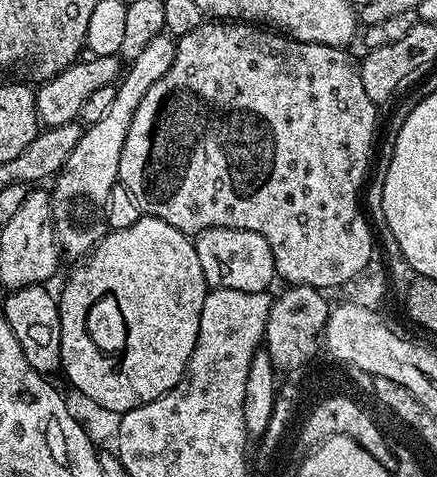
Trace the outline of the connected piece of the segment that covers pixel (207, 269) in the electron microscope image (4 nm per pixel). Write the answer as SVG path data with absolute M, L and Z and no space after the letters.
M211 228L196 235L195 245L206 287L259 292L268 291L269 285L275 282L275 260L271 256L271 244L267 244L259 232L247 232L243 228Z

